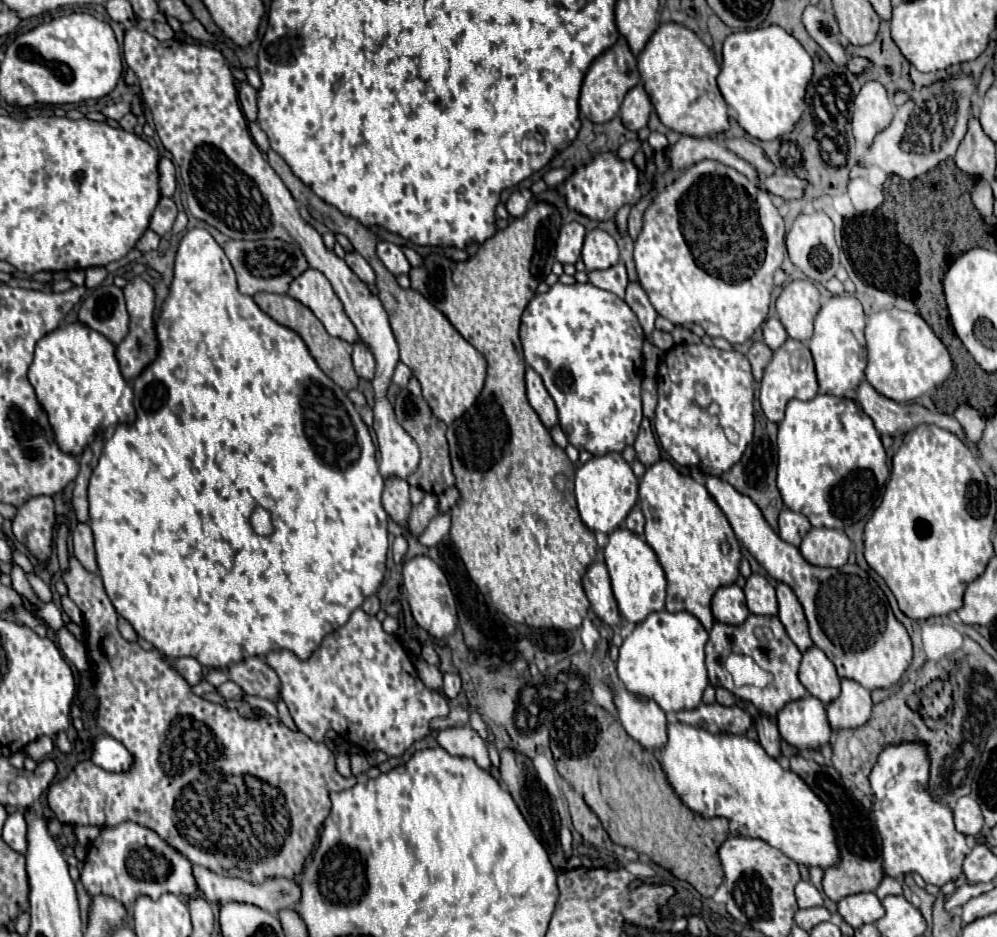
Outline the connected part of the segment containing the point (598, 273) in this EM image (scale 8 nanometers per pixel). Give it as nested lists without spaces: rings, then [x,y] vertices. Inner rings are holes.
[[[619,262],[607,270],[595,270],[595,272],[587,272],[589,276],[589,282],[603,288],[603,290],[609,290],[613,294],[617,294],[619,298],[625,296],[625,288],[627,288],[627,270],[625,270],[625,264]]]

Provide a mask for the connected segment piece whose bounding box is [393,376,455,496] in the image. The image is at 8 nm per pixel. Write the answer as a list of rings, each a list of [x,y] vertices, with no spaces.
[[[411,376],[407,388],[399,388],[395,400],[393,400],[393,410],[395,410],[395,416],[399,420],[399,424],[405,428],[405,432],[417,442],[419,446],[419,452],[421,452],[421,462],[419,462],[419,468],[415,474],[411,474],[407,478],[407,482],[411,486],[417,486],[429,494],[443,494],[447,488],[451,488],[455,484],[455,476],[451,472],[451,458],[449,458],[449,446],[447,446],[447,440],[445,440],[445,422],[435,418],[427,400],[423,398],[421,394],[421,386],[417,382],[415,376]]]

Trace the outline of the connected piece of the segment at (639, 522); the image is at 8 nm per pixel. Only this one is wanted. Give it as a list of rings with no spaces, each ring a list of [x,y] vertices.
[[[635,504],[635,508],[629,512],[627,520],[625,520],[625,528],[637,532],[637,534],[643,534],[643,526],[645,526],[645,516],[641,512],[641,506]]]

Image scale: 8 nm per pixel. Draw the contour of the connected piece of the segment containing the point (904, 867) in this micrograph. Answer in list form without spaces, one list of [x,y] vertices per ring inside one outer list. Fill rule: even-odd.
[[[899,744],[887,746],[881,754],[877,764],[871,770],[871,786],[875,794],[873,802],[873,816],[877,820],[877,830],[883,838],[883,868],[889,876],[903,876],[907,872],[919,872],[927,884],[943,886],[949,880],[957,880],[961,874],[961,864],[965,856],[971,852],[963,834],[959,834],[953,826],[953,814],[947,806],[935,802],[927,792],[929,780],[929,758],[923,744]]]

